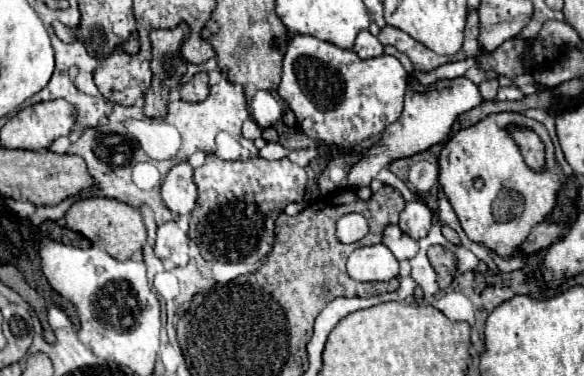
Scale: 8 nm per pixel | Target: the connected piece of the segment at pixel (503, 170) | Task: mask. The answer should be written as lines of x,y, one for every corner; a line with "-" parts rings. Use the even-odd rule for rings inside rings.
499,113
499,115
489,115
483,121
479,121
477,125
459,131
457,135
453,135
445,143
445,147
439,155
439,183
441,183
449,203
453,205
467,237
471,241
483,243
485,247
499,253
501,257
509,257
527,239
531,227
541,223
551,213
551,209
555,207
555,197
557,197
557,191
561,189
561,167
555,161
553,143
551,143
547,129
543,125
535,125
533,119
529,119
521,113
-
509,125
521,125
521,129
531,129
541,137
541,141
545,145
545,167
543,167
543,171
533,171
525,163
519,145
515,143
515,139
511,137
511,133
507,129
-
475,179
483,181
483,189
475,189

